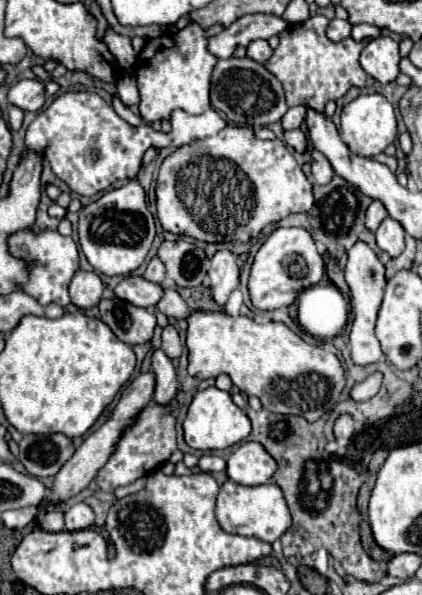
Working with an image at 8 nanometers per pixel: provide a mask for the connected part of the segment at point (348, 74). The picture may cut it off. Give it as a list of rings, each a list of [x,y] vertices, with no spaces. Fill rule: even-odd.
[[[311,16],[301,24],[291,24],[285,34],[279,34],[279,46],[275,48],[273,56],[263,64],[283,86],[287,106],[313,106],[317,112],[323,112],[329,100],[339,100],[349,88],[357,86],[371,86],[375,80],[361,68],[359,54],[371,42],[345,38],[341,42],[329,42],[325,36],[327,18],[325,16]]]

